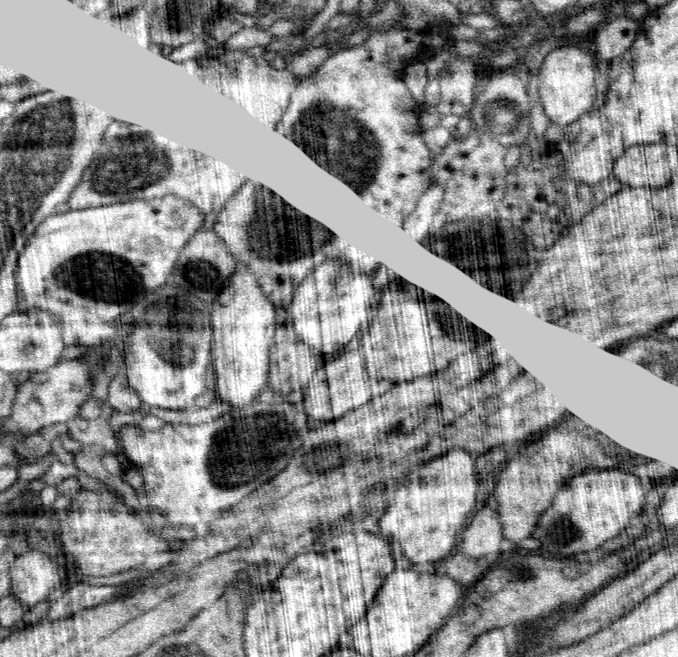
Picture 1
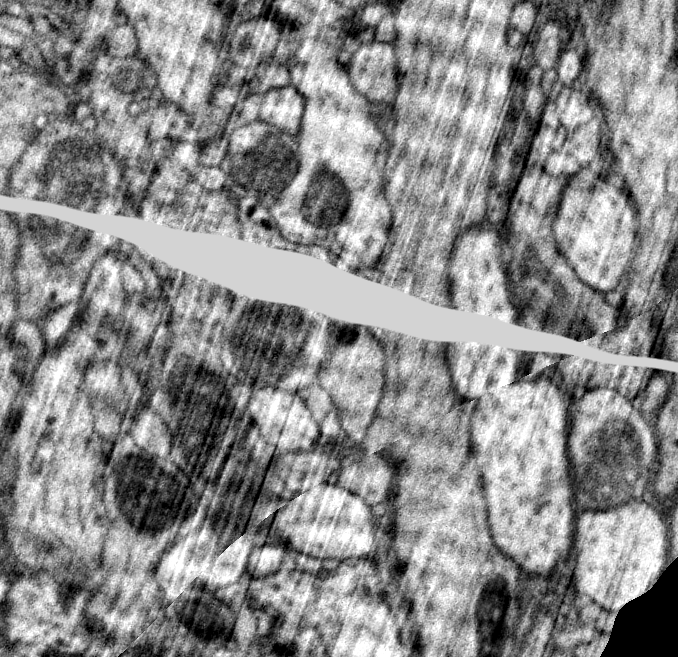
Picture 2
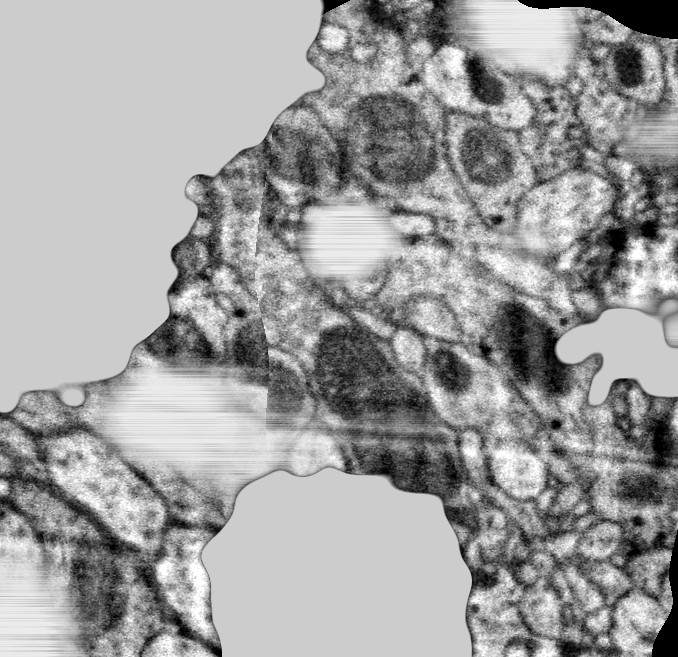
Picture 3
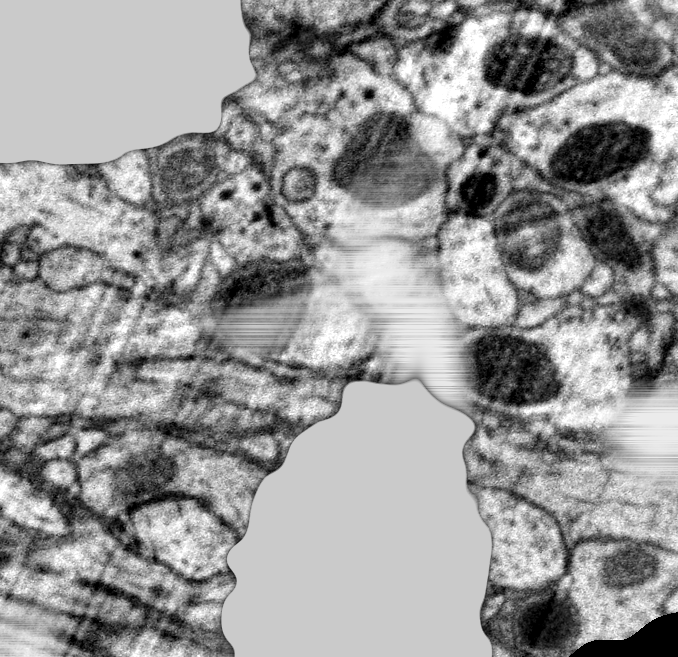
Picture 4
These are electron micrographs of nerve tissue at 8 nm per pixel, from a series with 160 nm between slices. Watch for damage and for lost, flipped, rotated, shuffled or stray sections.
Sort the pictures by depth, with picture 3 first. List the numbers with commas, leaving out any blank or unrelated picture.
3, 2, 4, 1

